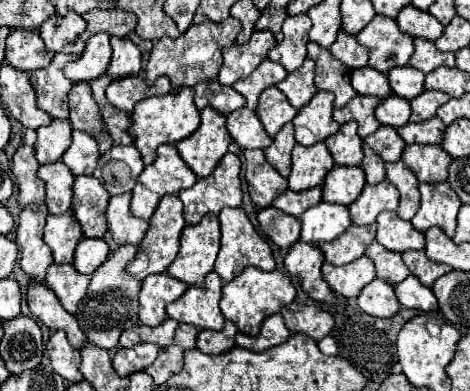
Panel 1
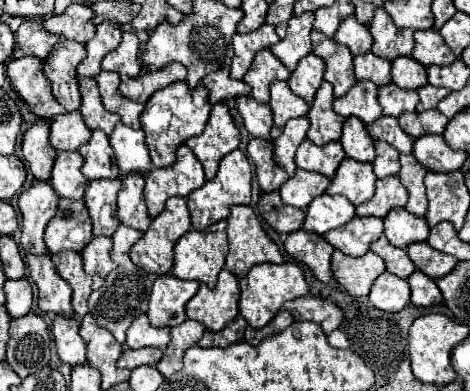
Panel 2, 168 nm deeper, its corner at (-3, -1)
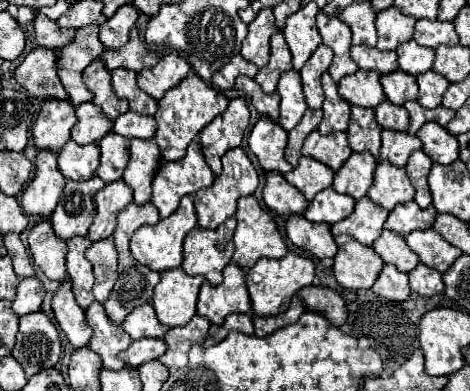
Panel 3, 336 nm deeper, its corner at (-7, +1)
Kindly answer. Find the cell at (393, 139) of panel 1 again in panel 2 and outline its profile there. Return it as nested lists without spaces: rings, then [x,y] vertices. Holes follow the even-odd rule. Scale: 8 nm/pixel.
[[[378,117],[372,125],[366,127],[368,135],[374,139],[374,141],[388,141],[390,145],[394,145],[400,153],[410,153],[412,151],[412,143],[414,139],[410,135],[406,135],[402,131],[402,127],[398,125],[398,119],[394,117]]]

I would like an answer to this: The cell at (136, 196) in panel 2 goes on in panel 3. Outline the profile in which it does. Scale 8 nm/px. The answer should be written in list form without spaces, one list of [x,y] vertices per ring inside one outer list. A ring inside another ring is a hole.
[[[130,141],[130,161],[124,171],[124,181],[134,191],[134,205],[150,203],[154,171],[160,167],[160,151],[156,141]]]

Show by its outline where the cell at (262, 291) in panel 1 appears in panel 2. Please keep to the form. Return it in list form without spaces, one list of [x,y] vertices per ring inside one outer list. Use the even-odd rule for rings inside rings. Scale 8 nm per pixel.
[[[262,263],[262,265],[256,265],[238,283],[240,283],[240,303],[238,303],[240,315],[254,329],[262,329],[268,321],[272,321],[272,317],[276,317],[276,313],[280,311],[280,307],[286,301],[296,299],[296,297],[304,297],[308,293],[304,271],[296,263],[282,263],[282,265]]]

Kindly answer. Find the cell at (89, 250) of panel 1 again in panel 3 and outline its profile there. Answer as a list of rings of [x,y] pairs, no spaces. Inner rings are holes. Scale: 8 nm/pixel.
[[[108,237],[108,239],[92,243],[90,249],[86,251],[86,255],[88,255],[88,261],[92,263],[94,275],[96,275],[92,293],[94,293],[96,301],[102,303],[104,299],[108,299],[108,295],[116,283],[118,259],[116,259],[116,249],[114,249],[114,239]]]

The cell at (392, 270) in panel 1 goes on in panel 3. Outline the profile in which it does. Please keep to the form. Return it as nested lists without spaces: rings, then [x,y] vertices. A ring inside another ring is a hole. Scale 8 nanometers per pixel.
[[[382,231],[382,235],[374,241],[372,247],[384,259],[384,263],[396,265],[396,269],[400,269],[402,273],[412,271],[420,263],[418,255],[414,255],[410,251],[410,247],[406,245],[404,237],[396,235],[392,231]]]

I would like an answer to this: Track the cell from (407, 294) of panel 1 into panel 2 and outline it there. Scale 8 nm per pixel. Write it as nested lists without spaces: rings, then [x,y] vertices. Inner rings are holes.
[[[414,271],[408,277],[408,283],[410,283],[410,291],[412,291],[412,295],[410,295],[412,305],[432,307],[442,301],[442,293],[440,293],[436,281],[430,279],[428,275],[424,275],[422,271]]]

